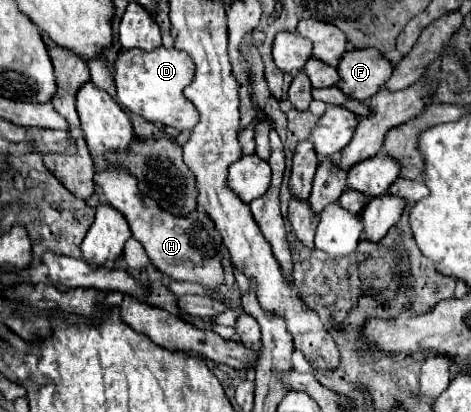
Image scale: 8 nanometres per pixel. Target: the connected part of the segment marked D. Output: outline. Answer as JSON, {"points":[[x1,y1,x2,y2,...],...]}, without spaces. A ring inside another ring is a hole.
{"points":[[156,47,154,51,130,49,118,55,114,63,114,83,118,103,126,107,130,113,136,113,152,123,160,123,164,127,174,127,178,131,192,129,196,125,196,107,184,101,182,89,192,81,194,63,188,53]]}

